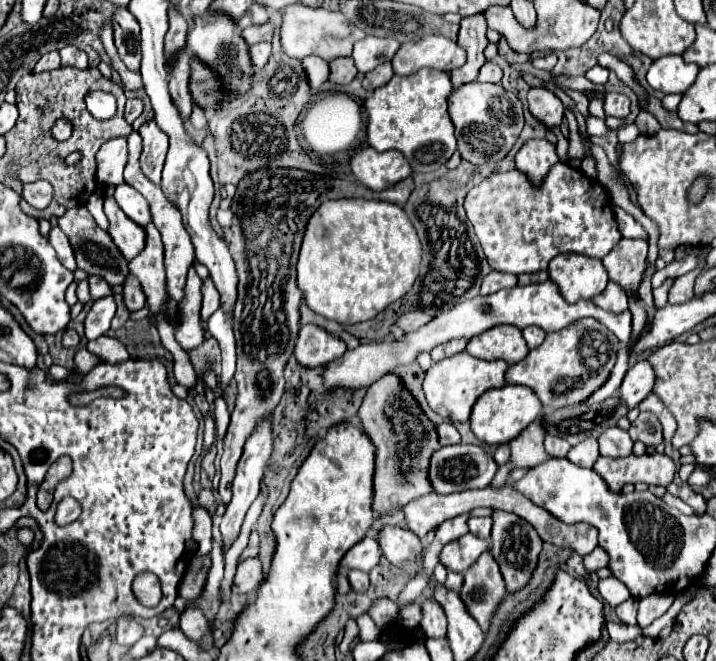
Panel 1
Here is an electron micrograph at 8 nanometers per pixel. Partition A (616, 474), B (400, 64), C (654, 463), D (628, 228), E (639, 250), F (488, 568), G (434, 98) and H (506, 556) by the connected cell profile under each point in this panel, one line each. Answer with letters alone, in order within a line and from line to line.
A C
B
D
E
F
G
H

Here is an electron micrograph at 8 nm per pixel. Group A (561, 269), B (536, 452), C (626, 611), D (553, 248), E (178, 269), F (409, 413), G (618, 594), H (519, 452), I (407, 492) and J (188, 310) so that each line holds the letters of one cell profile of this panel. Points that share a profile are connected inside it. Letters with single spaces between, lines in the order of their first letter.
A
B H
C
D
E
F I
G
J

